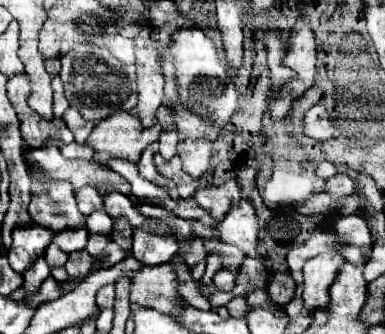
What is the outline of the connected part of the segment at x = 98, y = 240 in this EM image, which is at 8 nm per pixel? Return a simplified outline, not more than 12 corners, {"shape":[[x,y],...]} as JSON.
{"shape":[[88,234],[86,252],[100,270],[104,248],[112,234]]}

